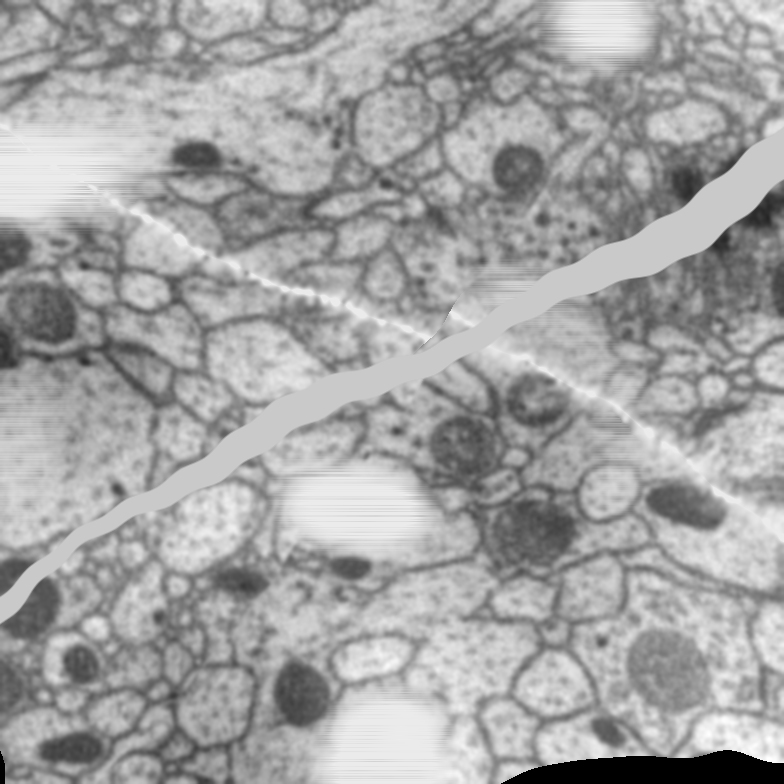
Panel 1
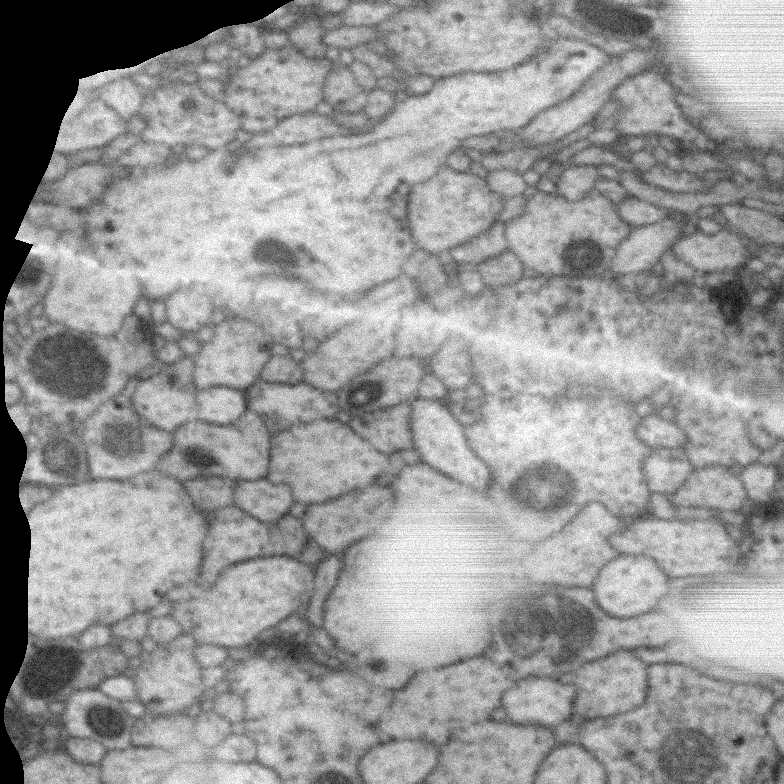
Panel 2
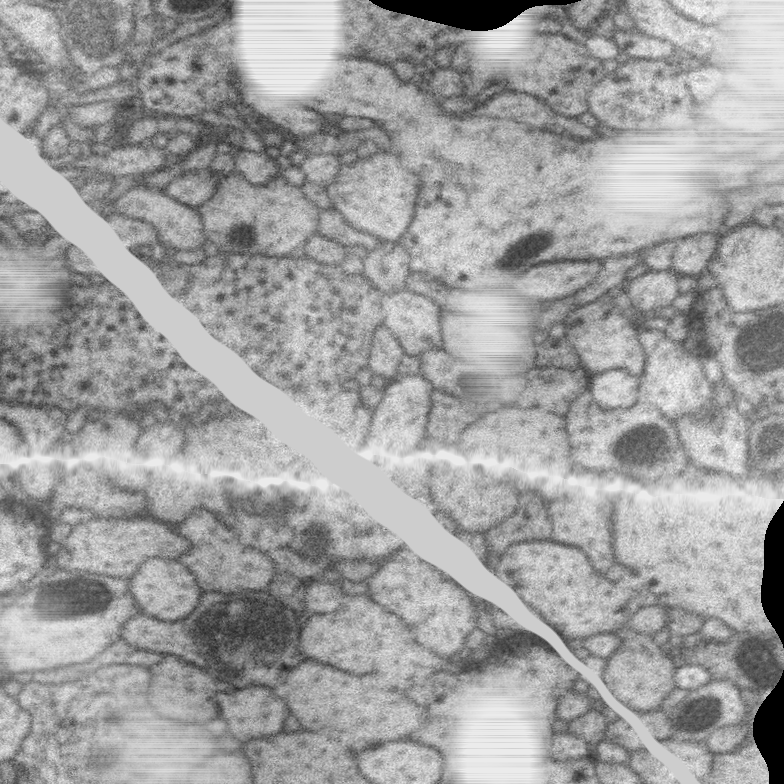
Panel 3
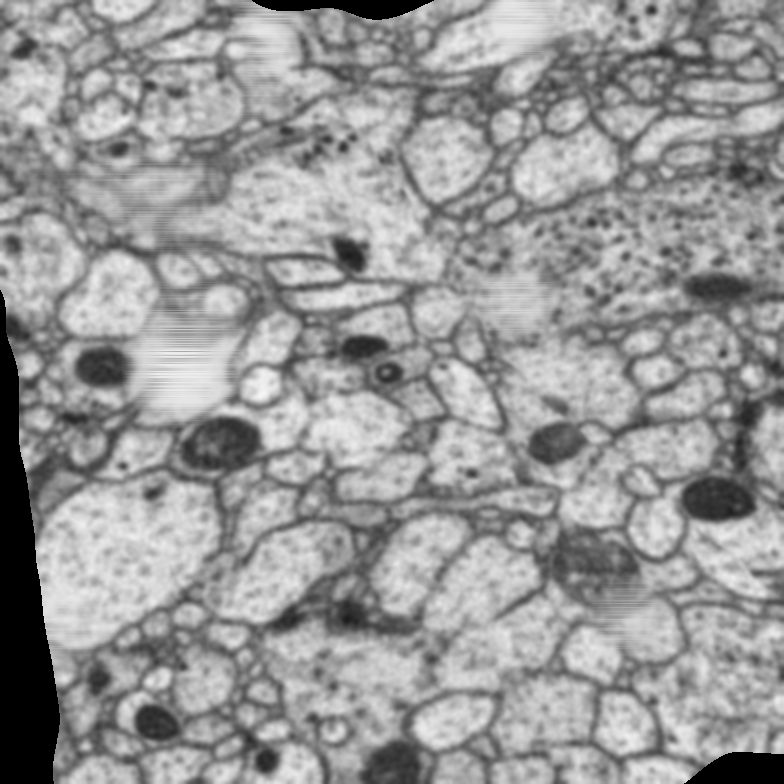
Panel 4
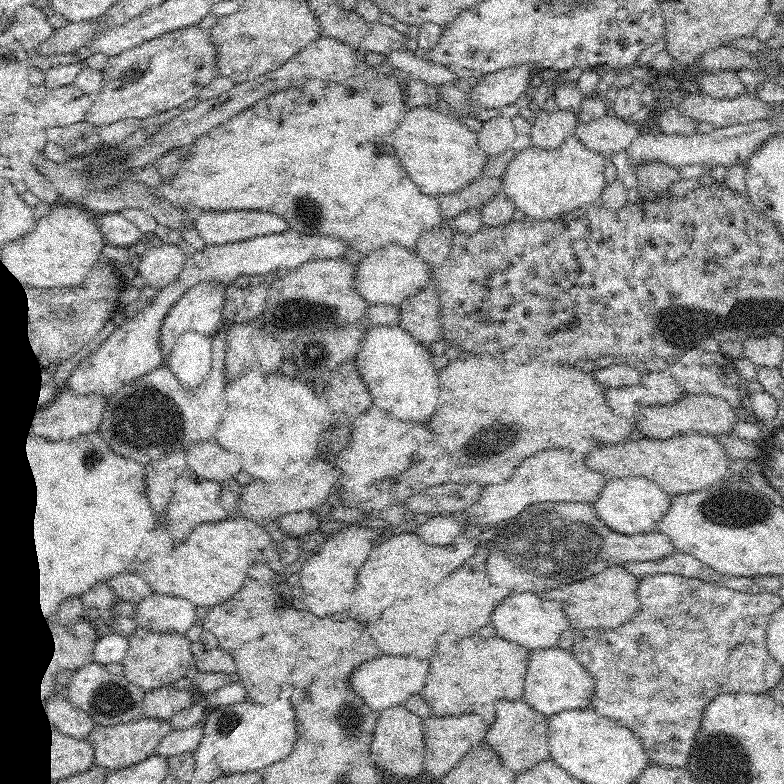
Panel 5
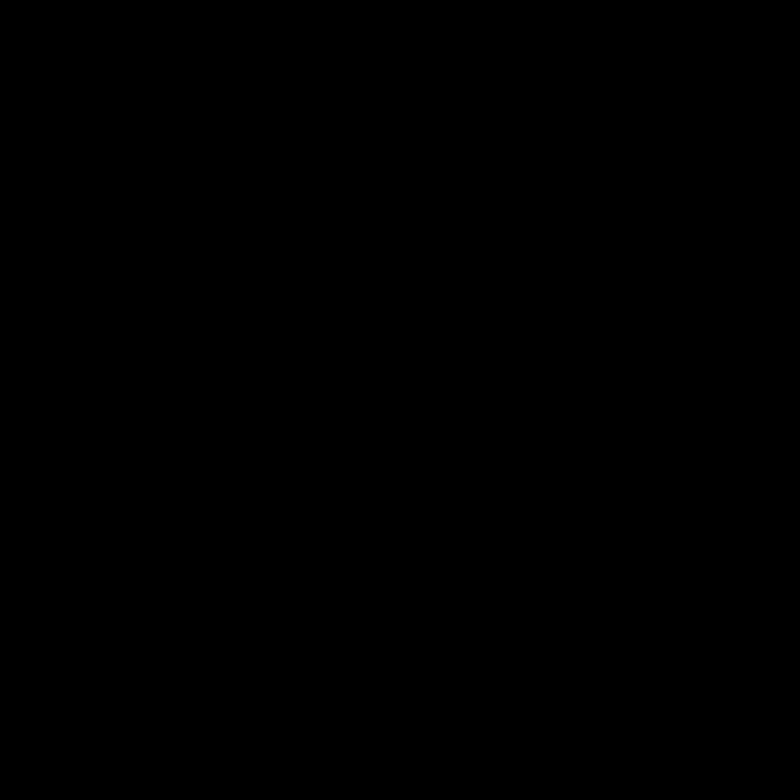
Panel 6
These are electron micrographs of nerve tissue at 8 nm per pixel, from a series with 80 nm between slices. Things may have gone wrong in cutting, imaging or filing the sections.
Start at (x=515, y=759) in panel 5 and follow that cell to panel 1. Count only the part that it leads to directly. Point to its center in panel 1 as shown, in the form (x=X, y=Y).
(x=511, y=727)

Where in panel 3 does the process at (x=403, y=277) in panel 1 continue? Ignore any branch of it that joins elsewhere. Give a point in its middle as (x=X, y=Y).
(x=385, y=351)

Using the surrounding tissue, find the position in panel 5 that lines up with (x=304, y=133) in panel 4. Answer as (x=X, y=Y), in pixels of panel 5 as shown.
(x=281, y=82)

